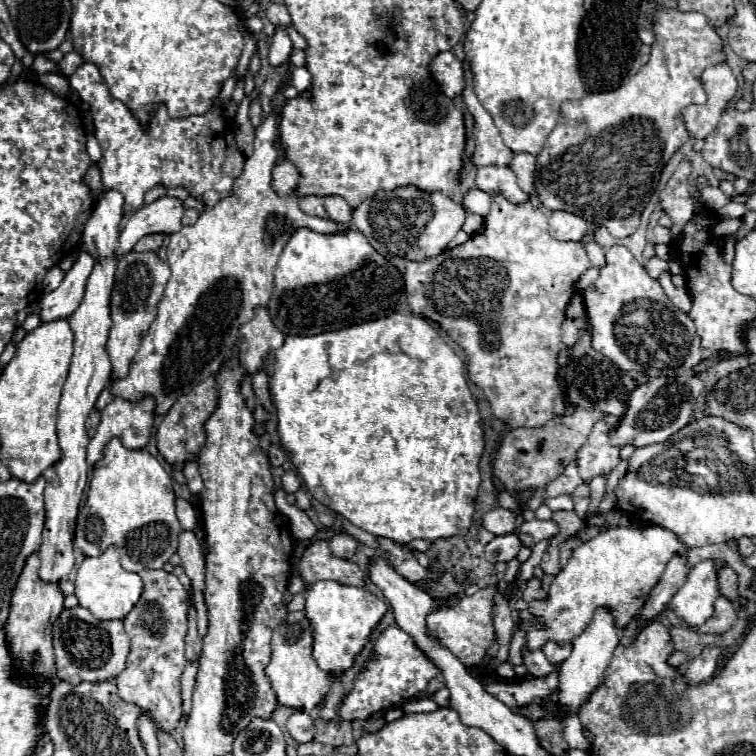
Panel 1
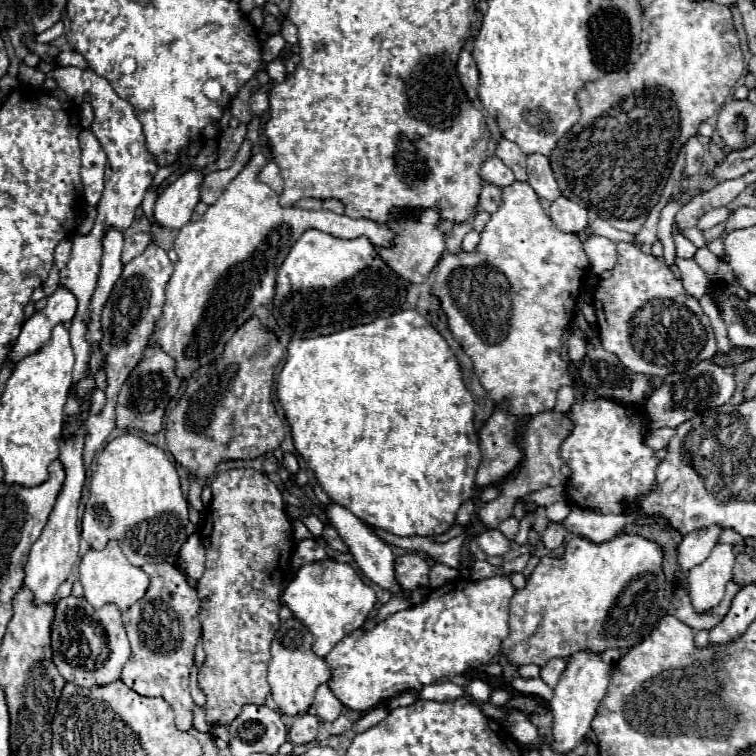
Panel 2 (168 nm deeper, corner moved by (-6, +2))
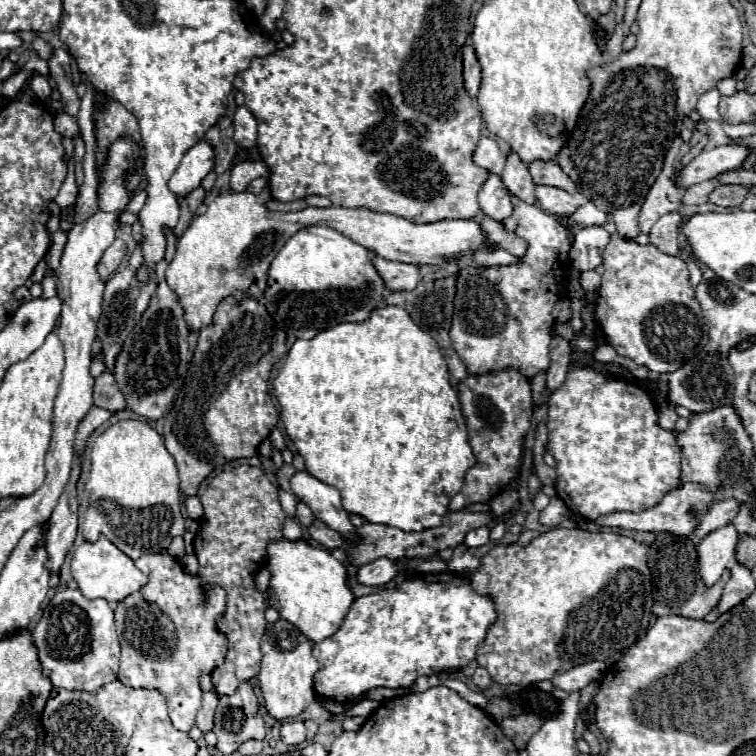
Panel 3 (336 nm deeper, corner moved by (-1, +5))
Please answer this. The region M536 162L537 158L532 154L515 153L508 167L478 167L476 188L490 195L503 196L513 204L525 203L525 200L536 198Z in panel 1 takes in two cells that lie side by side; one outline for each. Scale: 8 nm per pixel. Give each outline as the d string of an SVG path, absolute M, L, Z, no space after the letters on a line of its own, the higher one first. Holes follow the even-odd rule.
M515 153L508 168L513 170L521 190L531 198L536 198L535 172L537 158L529 153Z
M483 166L477 168L475 176L476 188L490 195L500 195L513 202L525 203L531 197L521 190L513 170L504 166Z

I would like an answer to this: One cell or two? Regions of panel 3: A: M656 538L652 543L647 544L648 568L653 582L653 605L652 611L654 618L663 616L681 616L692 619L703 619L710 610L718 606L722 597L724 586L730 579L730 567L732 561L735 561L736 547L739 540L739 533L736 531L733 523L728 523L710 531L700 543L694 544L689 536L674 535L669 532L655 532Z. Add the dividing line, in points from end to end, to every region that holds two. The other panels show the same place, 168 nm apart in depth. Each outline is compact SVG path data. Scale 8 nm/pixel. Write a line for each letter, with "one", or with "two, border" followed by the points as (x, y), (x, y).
A: two, border (697, 544), (698, 571), (701, 580), (705, 584), (712, 584), (727, 569)

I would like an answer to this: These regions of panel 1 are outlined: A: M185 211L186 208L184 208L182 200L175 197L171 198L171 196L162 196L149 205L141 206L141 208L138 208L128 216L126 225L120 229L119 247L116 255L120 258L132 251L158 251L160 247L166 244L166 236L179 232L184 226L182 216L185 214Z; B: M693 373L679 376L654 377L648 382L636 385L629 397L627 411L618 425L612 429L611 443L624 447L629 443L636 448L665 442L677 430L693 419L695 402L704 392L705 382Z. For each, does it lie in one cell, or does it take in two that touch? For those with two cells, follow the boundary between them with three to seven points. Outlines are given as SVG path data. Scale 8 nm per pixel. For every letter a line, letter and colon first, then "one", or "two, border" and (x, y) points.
A: two, border (165, 237), (159, 232), (148, 233), (135, 244), (132, 250)
B: one

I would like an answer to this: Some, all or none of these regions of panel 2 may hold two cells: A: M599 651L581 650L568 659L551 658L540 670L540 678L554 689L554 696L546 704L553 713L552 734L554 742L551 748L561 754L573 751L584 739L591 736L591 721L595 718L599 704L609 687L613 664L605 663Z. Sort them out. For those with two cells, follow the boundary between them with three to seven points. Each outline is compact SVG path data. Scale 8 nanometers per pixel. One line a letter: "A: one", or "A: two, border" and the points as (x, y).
A: two, border (566, 659), (567, 662), (564, 670), (554, 688)

